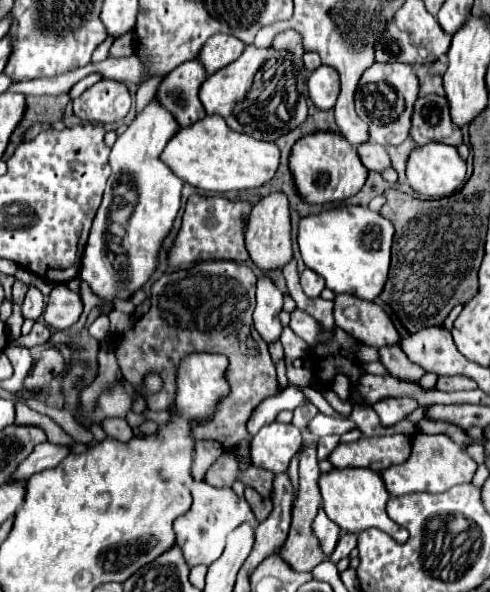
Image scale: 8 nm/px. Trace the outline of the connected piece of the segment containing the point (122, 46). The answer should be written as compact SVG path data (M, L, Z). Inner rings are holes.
M128 33L121 38L114 41L110 48L110 56L112 58L119 58L129 56L133 51L134 38L132 33Z

